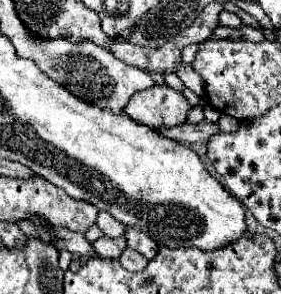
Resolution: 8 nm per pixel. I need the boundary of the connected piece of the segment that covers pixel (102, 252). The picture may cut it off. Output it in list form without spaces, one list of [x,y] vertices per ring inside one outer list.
[[[101,236],[99,240],[95,240],[93,244],[93,256],[85,256],[85,260],[91,260],[91,258],[119,258],[119,254],[125,250],[127,242],[123,236],[119,238],[107,238],[107,236]]]

